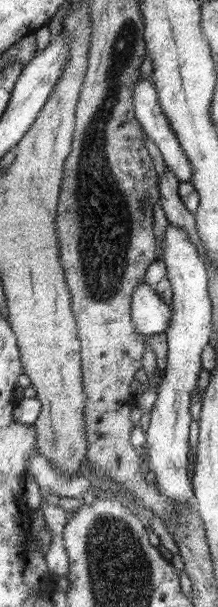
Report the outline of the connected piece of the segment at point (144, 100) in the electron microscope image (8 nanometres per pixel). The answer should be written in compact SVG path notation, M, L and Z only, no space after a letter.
M139 76L139 79L134 85L134 113L141 122L143 131L147 133L147 137L149 137L151 141L154 141L155 145L159 147L167 167L173 170L173 173L181 182L190 182L192 169L188 157L180 148L178 137L172 130L167 116L161 111L154 83L149 78L146 79L145 77Z

